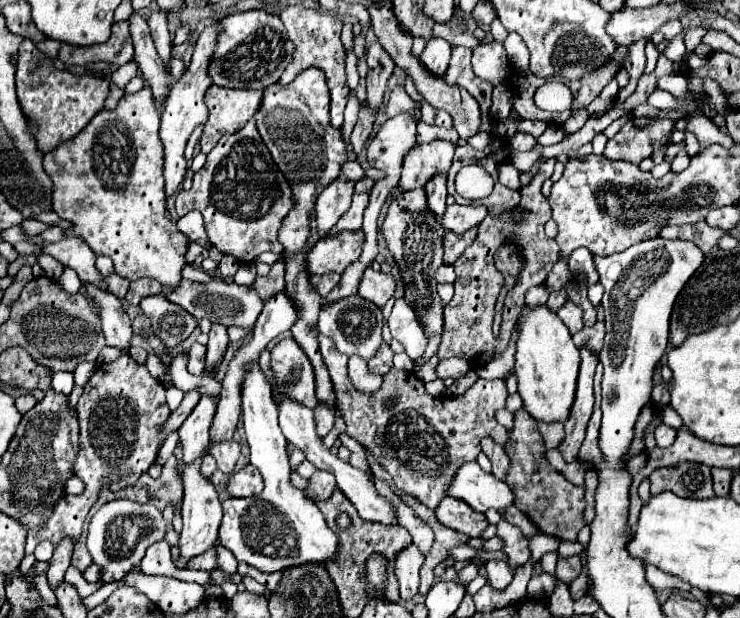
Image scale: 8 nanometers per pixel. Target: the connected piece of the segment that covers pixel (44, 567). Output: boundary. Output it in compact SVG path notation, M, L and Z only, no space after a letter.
M36 562L36 564L30 568L30 574L26 574L26 576L24 576L24 578L28 580L30 588L36 588L36 586L34 586L34 578L36 578L38 574L46 574L46 572L48 572L48 568L50 568L50 562Z

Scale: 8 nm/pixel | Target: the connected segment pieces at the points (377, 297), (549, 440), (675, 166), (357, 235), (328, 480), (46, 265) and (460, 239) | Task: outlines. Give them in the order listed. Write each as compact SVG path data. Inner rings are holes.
M370 266L364 270L364 276L360 280L358 286L358 296L362 296L364 300L374 302L376 306L384 306L392 296L394 296L394 288L396 282L392 280L390 274L382 274L382 272L374 272Z
M536 422L536 424L548 448L556 448L558 442L564 438L564 426L560 422Z
M683 148L673 159L671 163L671 170L673 172L682 172L682 170L685 170L689 166L690 159L691 158Z
M342 230L318 240L308 254L310 274L338 272L342 274L350 264L354 264L364 246L364 232L360 230Z
M318 470L318 472L310 478L310 486L306 488L306 494L308 494L310 498L316 496L316 498L324 500L324 498L328 498L328 496L332 494L334 486L336 486L336 484L334 484L334 474Z
M46 253L40 255L37 260L48 278L54 281L59 280L64 270L61 263Z
M476 228L470 230L470 232L464 232L462 236L456 236L454 232L446 232L446 238L444 238L444 262L454 264L456 258L474 242L476 232L478 232Z

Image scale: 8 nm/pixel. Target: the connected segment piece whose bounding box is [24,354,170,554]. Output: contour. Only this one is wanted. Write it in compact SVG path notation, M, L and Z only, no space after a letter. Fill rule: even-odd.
M128 354L120 356L114 362L100 364L94 370L90 382L84 388L84 394L80 396L80 406L76 406L76 412L78 412L78 420L80 420L80 452L78 452L78 458L76 458L76 464L74 464L74 472L76 472L78 478L84 480L86 490L80 496L64 496L54 506L54 514L48 520L48 524L42 530L30 530L28 532L26 552L24 554L32 554L34 548L42 540L48 540L48 538L50 538L50 542L54 546L58 546L64 538L72 538L72 542L76 544L80 534L82 534L84 518L90 512L90 508L94 506L94 502L98 500L100 490L106 485L108 476L110 474L120 474L120 480L111 482L108 486L109 490L116 492L116 490L120 490L124 486L132 486L144 472L148 472L150 464L156 460L158 446L160 446L158 426L162 422L166 422L166 418L170 416L170 408L166 404L166 392L164 392L162 382L158 382L154 376L150 376L148 368L144 364L136 364L136 360L132 356L128 356Z

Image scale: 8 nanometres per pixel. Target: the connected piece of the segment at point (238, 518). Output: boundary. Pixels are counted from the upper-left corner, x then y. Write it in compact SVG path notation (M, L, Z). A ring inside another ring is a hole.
M254 364L244 378L242 422L244 422L244 430L246 430L246 438L248 438L248 446L250 446L250 464L260 464L260 474L264 478L264 490L260 496L226 498L222 502L224 518L222 518L222 526L220 526L220 544L224 544L236 556L238 562L244 560L250 566L256 566L258 570L264 570L264 572L276 572L276 570L284 570L284 568L290 568L296 564L306 564L306 562L324 562L326 558L334 556L338 550L338 536L326 526L324 516L316 508L316 504L312 500L306 500L304 490L294 488L290 482L290 474L292 474L290 446L278 426L278 410L276 410L276 402L272 398L270 384L266 382L258 364Z

